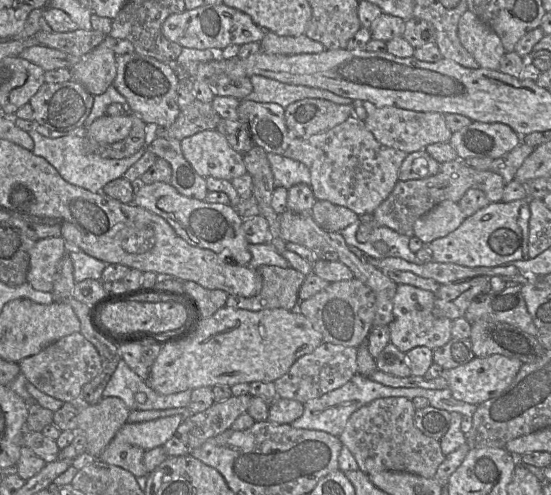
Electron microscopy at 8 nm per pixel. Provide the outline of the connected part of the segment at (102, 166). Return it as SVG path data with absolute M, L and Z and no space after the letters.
M84 126L75 128L66 136L55 138L45 137L36 130L31 130L28 133L34 141L32 152L35 155L45 158L67 182L94 193L102 192L103 187L108 182L123 177L126 170L141 158L148 147L147 143L144 143L142 149L123 159L102 158L98 155L84 152L84 139L86 137L86 128Z

